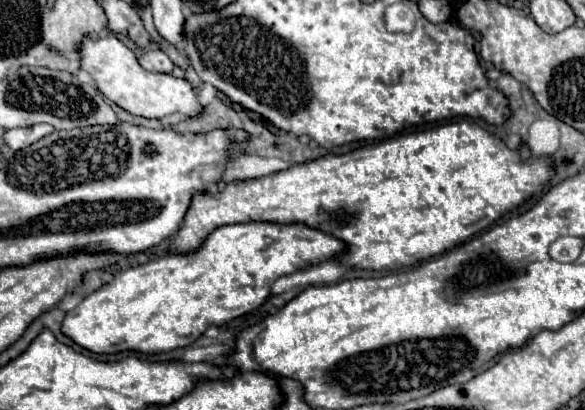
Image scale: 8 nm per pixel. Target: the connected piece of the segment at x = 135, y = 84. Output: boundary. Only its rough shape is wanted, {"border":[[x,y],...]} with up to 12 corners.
{"border":[[117,36],[85,38],[81,68],[133,116],[205,112],[187,78],[143,70]]}

